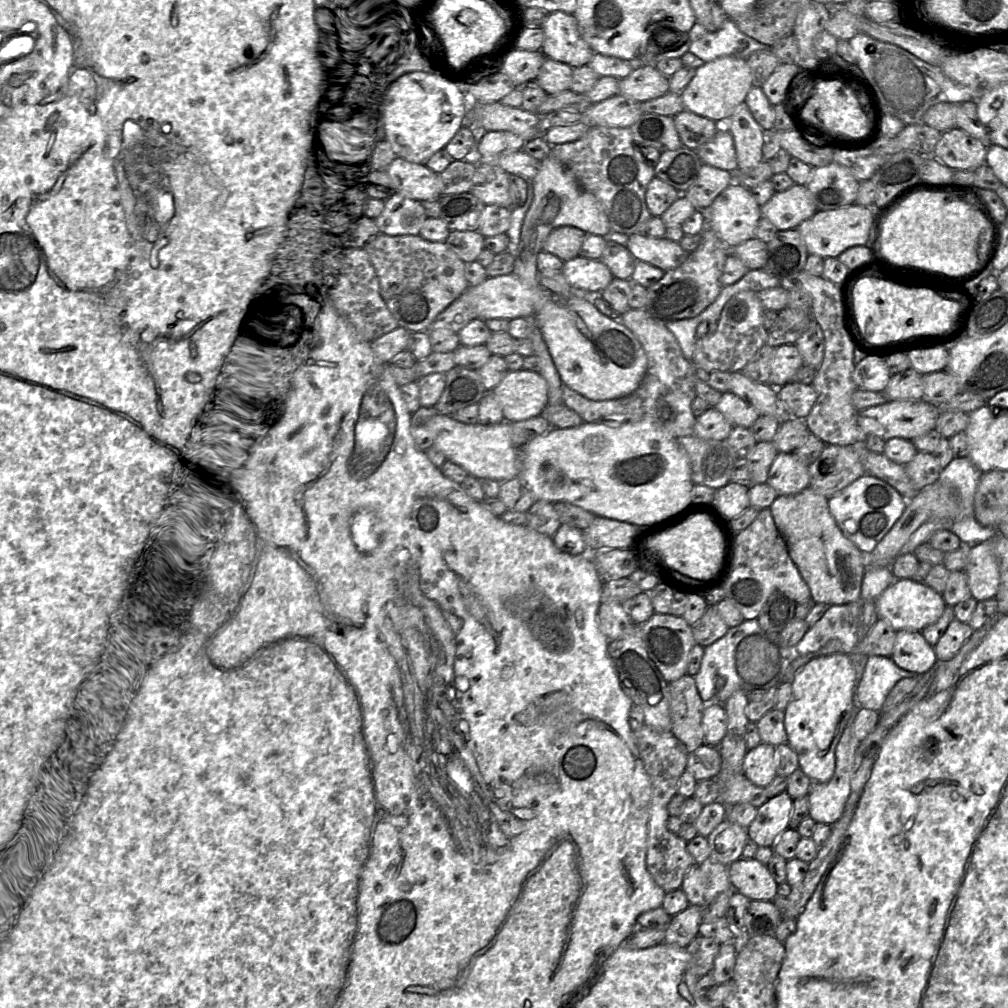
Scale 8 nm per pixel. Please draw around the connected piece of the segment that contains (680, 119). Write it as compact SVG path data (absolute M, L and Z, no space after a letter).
M686 109L674 116L674 122L683 146L692 150L712 139L722 125Z

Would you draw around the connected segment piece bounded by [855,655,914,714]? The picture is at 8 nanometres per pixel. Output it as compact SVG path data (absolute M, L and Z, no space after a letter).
M871 655L868 657L856 694L857 708L880 712L895 684L913 673L898 667L891 657Z

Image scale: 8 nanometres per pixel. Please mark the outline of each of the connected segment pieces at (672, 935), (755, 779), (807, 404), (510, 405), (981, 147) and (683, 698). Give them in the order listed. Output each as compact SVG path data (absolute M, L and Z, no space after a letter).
M690 905L686 910L671 916L666 926L664 943L686 947L698 935L701 923L700 906Z
M762 742L748 750L743 762L743 773L753 784L767 787L777 775L776 747Z
M788 383L777 390L777 395L790 417L805 420L814 406L817 395L812 385Z
M509 371L491 391L498 400L504 420L518 422L540 416L548 405L548 386L538 372Z
M960 128L942 132L934 157L953 170L969 170L986 164L988 144Z
M683 675L668 684L671 732L691 753L704 744L703 711L706 704L702 701L693 676Z

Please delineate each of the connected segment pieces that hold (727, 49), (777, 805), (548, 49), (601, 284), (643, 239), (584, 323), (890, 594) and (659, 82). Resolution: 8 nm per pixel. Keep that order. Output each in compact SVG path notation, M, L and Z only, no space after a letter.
M727 18L716 32L707 30L696 21L688 34L690 40L688 52L704 62L724 56L747 60L752 53L771 48L742 33L730 18Z
M786 791L769 798L764 804L757 808L756 817L747 828L748 837L759 847L773 847L782 832L789 828L793 801Z
M556 11L549 13L542 25L545 57L565 63L573 69L588 65L594 51L583 39L573 14Z
M577 256L564 263L562 275L574 287L600 296L614 279L610 269L599 259Z
M640 233L629 235L626 247L637 261L647 262L664 271L677 268L690 254L679 242L666 237L647 237Z
M548 295L548 300L534 316L544 341L564 385L591 400L609 400L633 393L641 384L647 371L647 356L636 336L620 320L602 314L594 305L593 297L571 298L558 301Z
M899 579L890 584L875 600L879 618L887 621L895 631L919 631L935 623L943 614L946 603L942 594L912 579Z
M636 65L628 77L619 81L619 94L639 103L660 97L667 92L669 78L651 65Z

